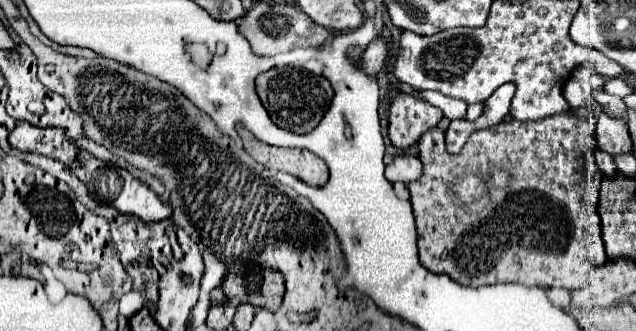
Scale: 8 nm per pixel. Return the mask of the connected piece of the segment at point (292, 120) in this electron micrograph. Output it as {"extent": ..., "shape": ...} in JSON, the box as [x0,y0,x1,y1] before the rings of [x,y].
{"extent":[256,67,334,135],"shape":[[[294,67],[270,69],[262,75],[258,75],[256,91],[258,91],[262,105],[266,107],[270,117],[276,121],[276,125],[282,129],[288,129],[292,133],[300,133],[300,135],[310,133],[320,123],[320,119],[324,117],[324,113],[330,107],[330,101],[334,97],[334,91],[324,77],[304,71],[304,69],[294,69]]]}

